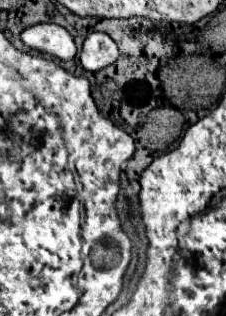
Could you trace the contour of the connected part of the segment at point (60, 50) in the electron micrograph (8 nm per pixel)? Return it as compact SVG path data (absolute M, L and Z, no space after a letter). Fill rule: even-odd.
M39 23L39 25L31 25L27 29L23 29L21 39L27 47L39 51L39 53L47 53L53 57L59 57L63 61L71 61L77 53L75 41L69 35L67 29L63 29L61 25L55 23Z

